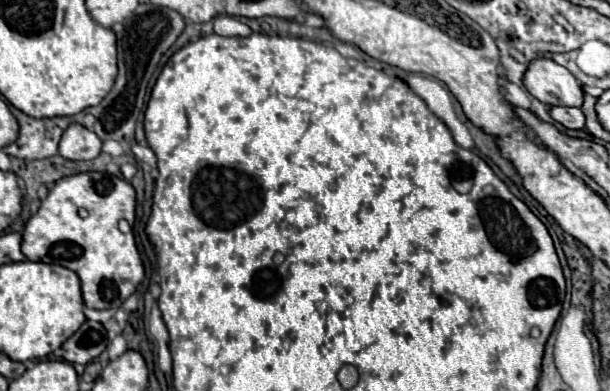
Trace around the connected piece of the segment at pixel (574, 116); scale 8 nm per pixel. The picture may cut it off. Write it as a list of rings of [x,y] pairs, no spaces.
[[[564,106],[550,108],[550,116],[554,118],[554,122],[562,124],[568,130],[584,130],[586,126],[586,120],[580,108],[564,108]]]

